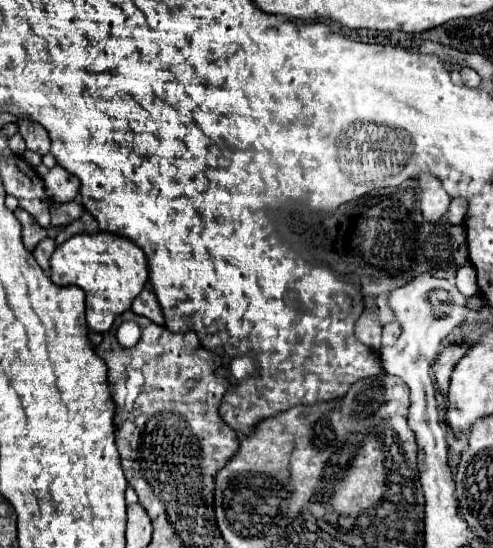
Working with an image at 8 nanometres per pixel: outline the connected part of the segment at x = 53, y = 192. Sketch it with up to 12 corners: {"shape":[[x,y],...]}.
{"shape":[[58,164],[44,176],[48,198],[70,202],[78,178]]}

